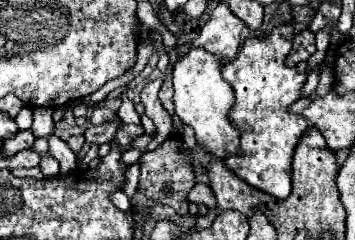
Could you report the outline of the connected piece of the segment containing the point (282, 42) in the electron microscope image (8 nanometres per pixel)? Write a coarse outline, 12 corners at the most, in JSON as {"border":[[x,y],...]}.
{"border":[[292,24],[222,66],[240,154],[224,166],[278,200],[308,128],[288,112],[306,74],[284,66]]}

